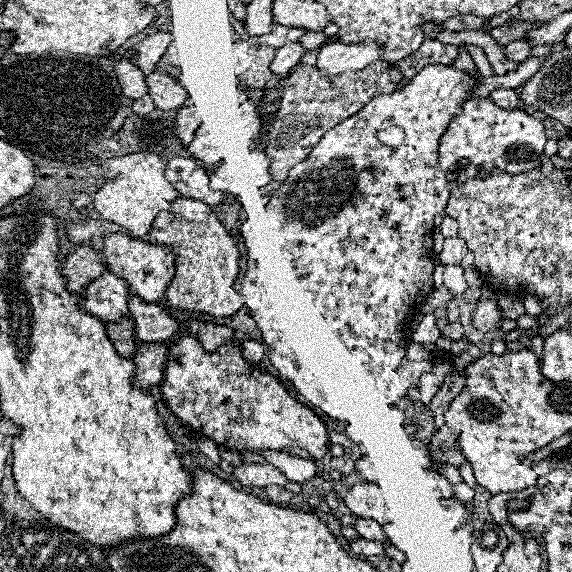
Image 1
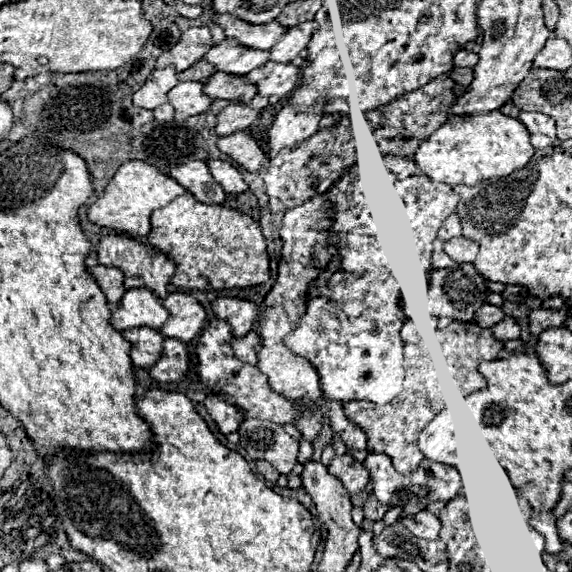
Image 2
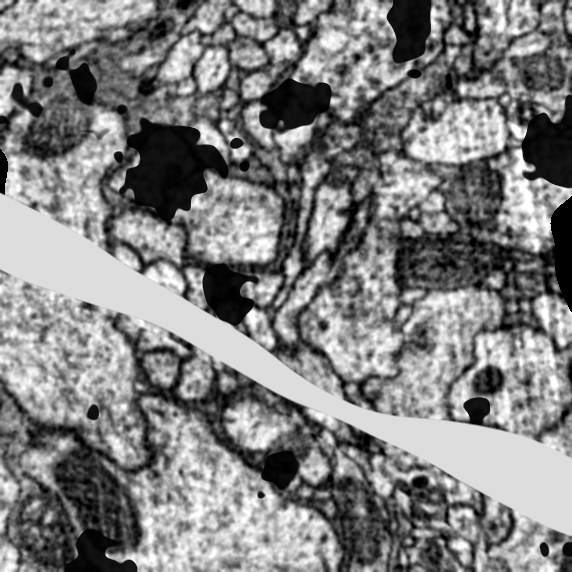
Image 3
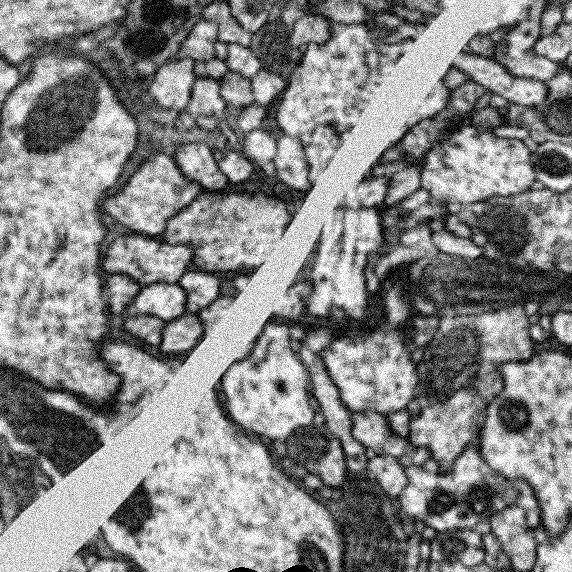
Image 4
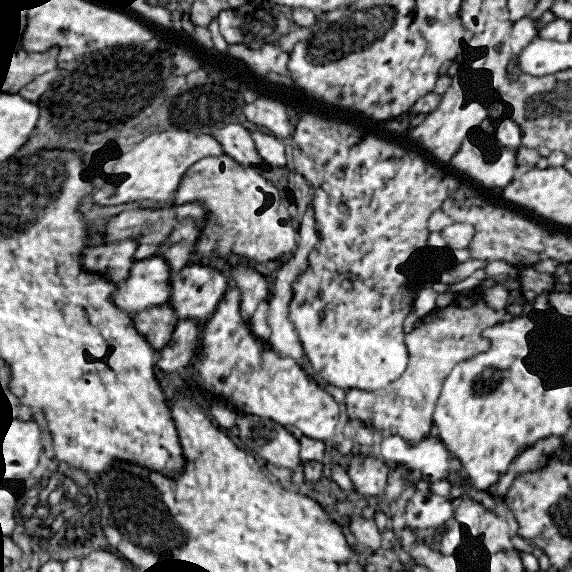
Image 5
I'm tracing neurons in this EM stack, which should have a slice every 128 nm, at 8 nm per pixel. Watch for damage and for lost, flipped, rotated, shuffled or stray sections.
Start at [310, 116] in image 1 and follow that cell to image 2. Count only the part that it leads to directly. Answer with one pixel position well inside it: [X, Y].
[299, 172]

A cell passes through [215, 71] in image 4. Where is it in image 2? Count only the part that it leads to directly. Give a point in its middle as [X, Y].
[201, 71]

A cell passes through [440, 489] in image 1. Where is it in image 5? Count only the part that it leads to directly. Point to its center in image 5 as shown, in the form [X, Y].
[368, 476]

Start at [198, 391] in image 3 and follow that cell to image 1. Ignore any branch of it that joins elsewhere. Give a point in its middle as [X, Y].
[151, 360]

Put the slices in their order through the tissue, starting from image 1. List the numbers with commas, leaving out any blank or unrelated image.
1, 5, 2, 3, 4

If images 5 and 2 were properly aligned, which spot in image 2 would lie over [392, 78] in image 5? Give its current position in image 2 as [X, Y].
[407, 44]

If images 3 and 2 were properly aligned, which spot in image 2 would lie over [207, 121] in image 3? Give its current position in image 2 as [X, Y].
[191, 154]

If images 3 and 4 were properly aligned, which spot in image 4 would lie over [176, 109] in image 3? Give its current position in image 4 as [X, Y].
[170, 132]

